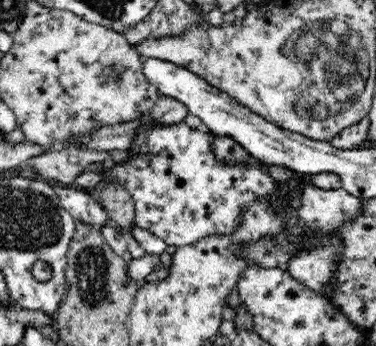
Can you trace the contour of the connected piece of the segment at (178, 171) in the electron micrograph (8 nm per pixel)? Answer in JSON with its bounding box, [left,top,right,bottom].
[74,122,278,248]

